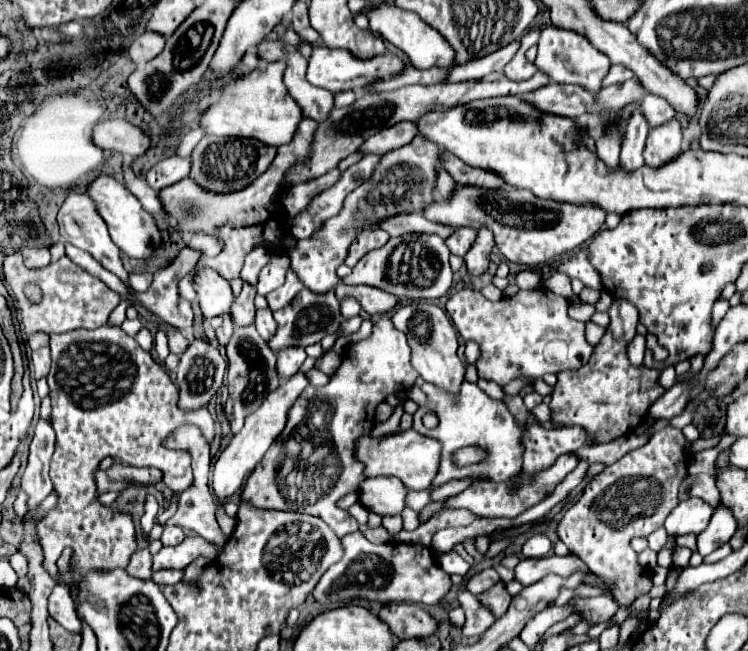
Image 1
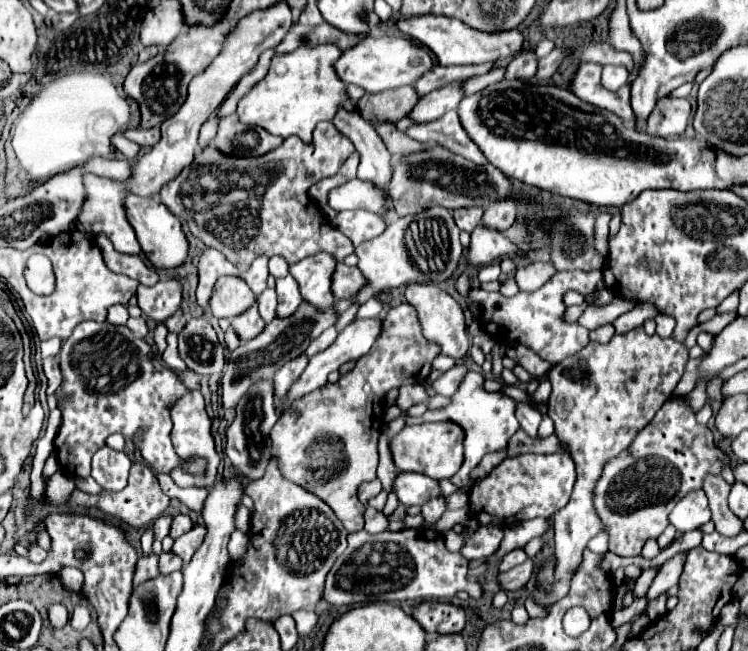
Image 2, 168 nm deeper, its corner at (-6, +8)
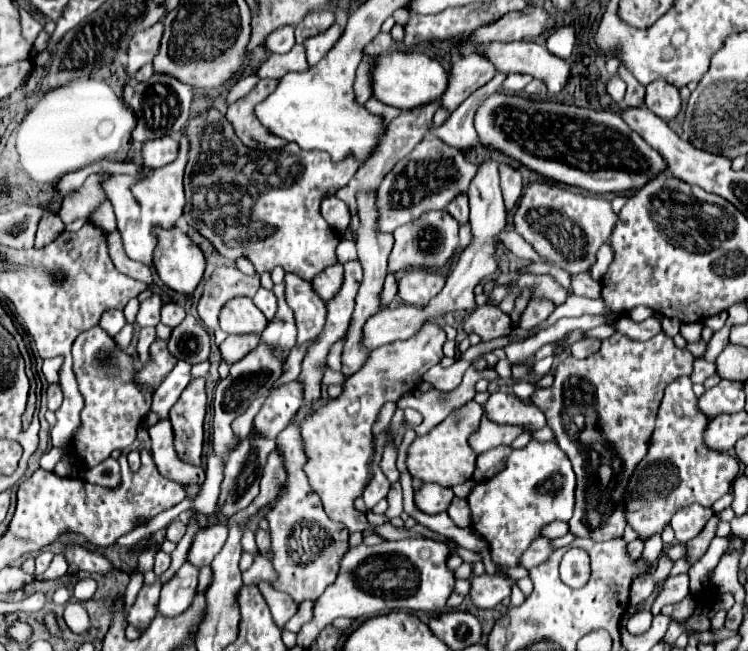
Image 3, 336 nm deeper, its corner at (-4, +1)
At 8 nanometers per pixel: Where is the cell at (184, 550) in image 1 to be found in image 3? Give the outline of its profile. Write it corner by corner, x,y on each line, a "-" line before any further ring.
215,524
215,526
199,530
193,540
193,546
187,554
187,560
199,568
209,566
213,562
213,558
219,554
219,550
223,548
223,544
227,540
227,532
229,532
229,528
223,524

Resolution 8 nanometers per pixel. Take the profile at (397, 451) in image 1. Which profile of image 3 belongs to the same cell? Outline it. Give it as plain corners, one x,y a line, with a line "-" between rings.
471,400
463,404
461,408
453,410
441,424
437,424
427,436
415,438
415,442
409,446
407,466
409,472
423,482
435,482
441,486
457,486
469,480
475,472
475,452
469,448
469,436
479,428
479,420
483,416
483,408

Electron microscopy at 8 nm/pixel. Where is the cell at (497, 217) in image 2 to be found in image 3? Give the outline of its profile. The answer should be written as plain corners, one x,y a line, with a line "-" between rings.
501,164
499,166
499,172
501,172
501,190
503,190
503,200
505,200
505,206
507,210
511,210
521,192
523,192
523,182
521,182
521,172
515,170
513,166
509,164

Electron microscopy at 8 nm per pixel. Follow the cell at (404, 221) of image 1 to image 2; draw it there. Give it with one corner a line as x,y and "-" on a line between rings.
351,179
349,183
337,189
331,189
327,199
335,211
365,209
365,211
381,215
381,209
385,209
385,201
389,199
389,191
381,193
381,189
373,189
369,181

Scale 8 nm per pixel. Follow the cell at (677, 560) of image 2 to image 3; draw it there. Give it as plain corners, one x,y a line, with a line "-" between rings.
711,516
711,520
707,522
707,526
701,530
701,534
687,542
687,556
689,556
689,562
691,562
691,564
697,562
697,560
707,552
711,540
715,538
717,524
719,524
719,516

